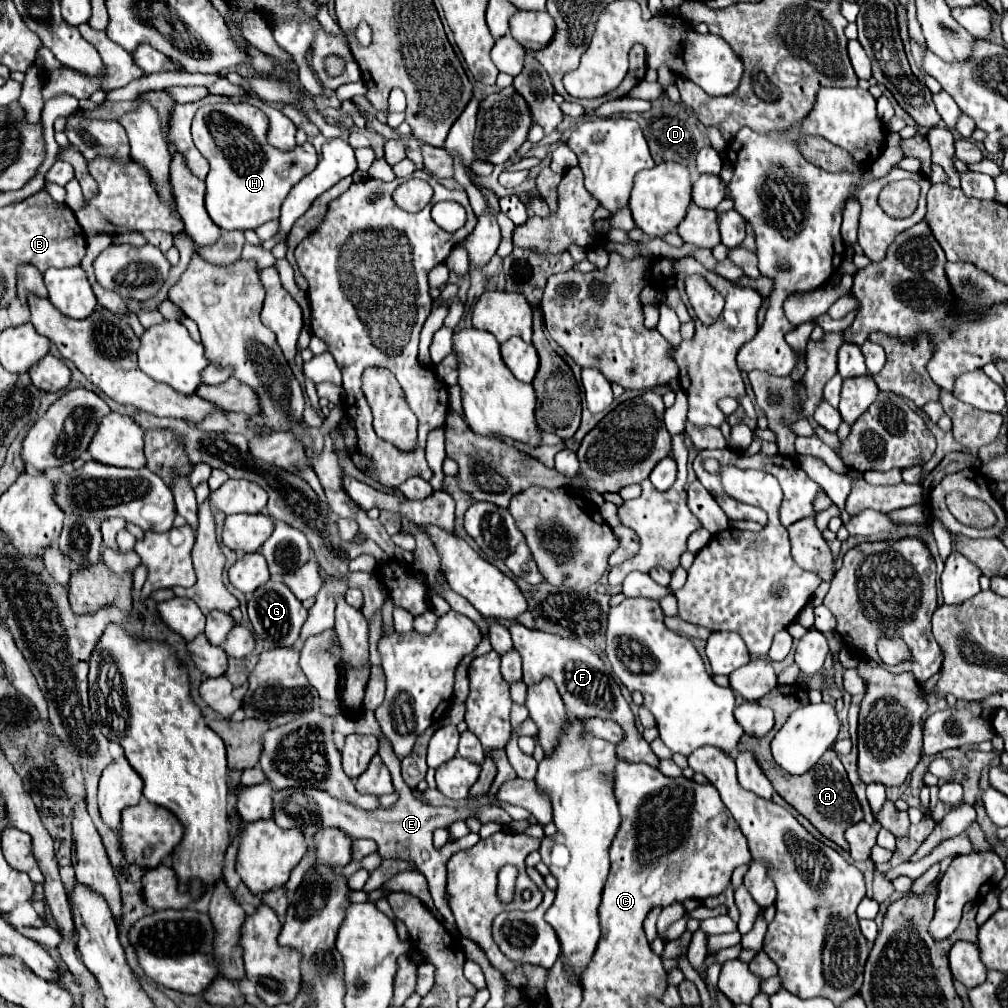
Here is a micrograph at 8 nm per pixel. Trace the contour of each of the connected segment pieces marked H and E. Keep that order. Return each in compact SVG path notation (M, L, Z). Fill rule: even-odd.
M251 97L249 101L261 109L249 103L215 103L199 107L201 101L177 105L171 109L173 115L169 119L167 139L185 157L185 165L195 177L203 181L207 177L205 207L209 211L209 217L223 231L255 229L267 221L279 219L279 209L287 199L287 195L291 193L291 189L317 167L317 151L311 143L295 147L295 125L289 117L285 117L271 105L261 103L261 99L257 97ZM191 119L193 119L193 139L191 139ZM193 141L197 147L193 145ZM199 151L211 163L211 171Z
M395 765L395 769L389 769L389 771L391 771L391 777L397 777L397 783L403 783L403 789L397 789L399 791L397 805L393 805L389 809L365 811L361 807L355 807L351 803L345 803L345 801L339 801L339 799L331 797L327 791L321 791L321 789L313 789L313 787L309 787L309 789L289 787L289 789L283 789L283 791L273 793L273 821L281 829L297 827L309 839L319 829L323 829L323 827L337 827L337 829L345 831L349 837L353 837L353 839L361 839L361 837L373 839L377 843L379 855L383 859L395 857L395 859L413 861L417 865L417 869L427 877L429 891L431 891L431 897L435 901L437 911L443 915L449 931L453 935L457 935L457 925L455 925L455 919L453 919L453 915L449 911L445 892L447 879L446 863L454 853L473 847L480 840L480 837L478 833L470 832L455 842L448 842L441 848L443 851L441 849L433 849L431 837L433 837L433 831L437 827L449 827L451 823L455 823L459 819L477 817L481 805L493 805L493 803L491 803L489 795L483 795L483 797L473 797L473 803L475 805L471 805L471 807L431 807L431 805L425 805L425 803L417 801L411 795L411 789L401 779L399 765Z

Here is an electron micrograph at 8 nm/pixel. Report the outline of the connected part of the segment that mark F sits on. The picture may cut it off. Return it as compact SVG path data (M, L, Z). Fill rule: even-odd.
M513 623L509 627L509 633L513 637L515 651L521 655L523 661L523 681L527 687L539 683L541 679L549 677L557 685L557 691L561 693L561 699L567 707L567 713L573 719L587 719L587 717L601 717L601 719L611 719L621 725L623 729L623 739L617 743L615 751L619 759L625 761L643 761L653 767L657 767L657 757L653 755L649 743L641 737L641 733L635 727L635 717L621 695L617 679L605 669L603 661L599 655L595 655L589 647L577 643L575 639L565 639L559 635L549 635L545 631L533 631L523 627L521 623Z

